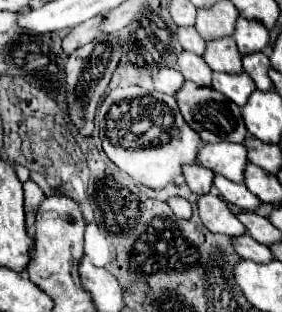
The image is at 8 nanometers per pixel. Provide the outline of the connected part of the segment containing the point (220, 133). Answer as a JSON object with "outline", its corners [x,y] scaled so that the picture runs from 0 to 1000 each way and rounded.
{"outline":[[[656,260],[649,279],[628,292],[621,317],[628,317],[649,381],[663,388],[663,401],[677,401],[677,413],[691,413],[691,426],[706,426],[713,452],[727,458],[777,458],[777,452],[862,458],[876,413],[855,375],[855,349],[819,317],[791,311],[791,298],[762,292],[755,279],[706,279],[677,260]]]}

